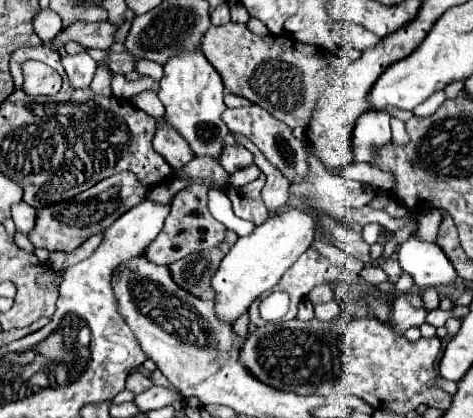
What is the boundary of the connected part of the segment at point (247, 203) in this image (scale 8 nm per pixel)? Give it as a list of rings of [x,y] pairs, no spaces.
[[[262,174],[258,180],[246,184],[244,188],[232,190],[232,202],[234,202],[234,214],[254,222],[256,226],[260,226],[266,218],[268,218],[268,208],[262,202],[262,188],[266,184],[266,176]]]

